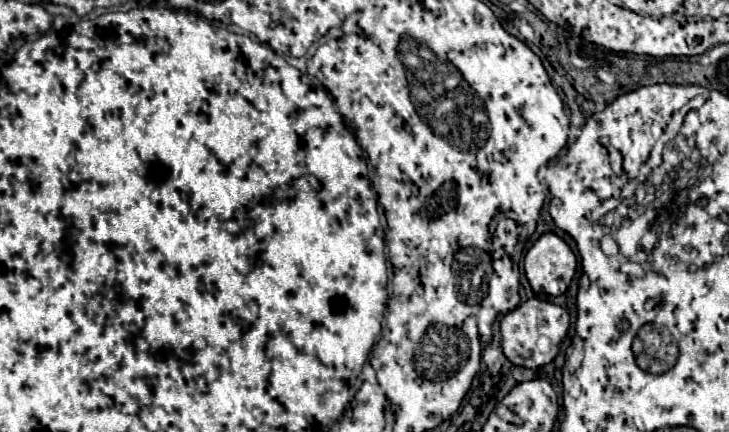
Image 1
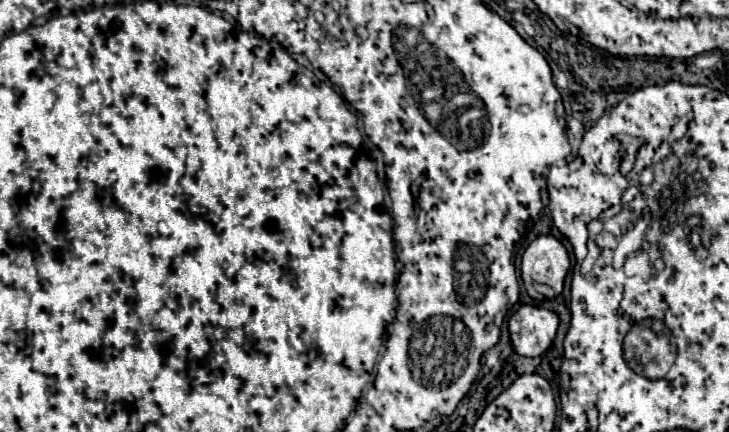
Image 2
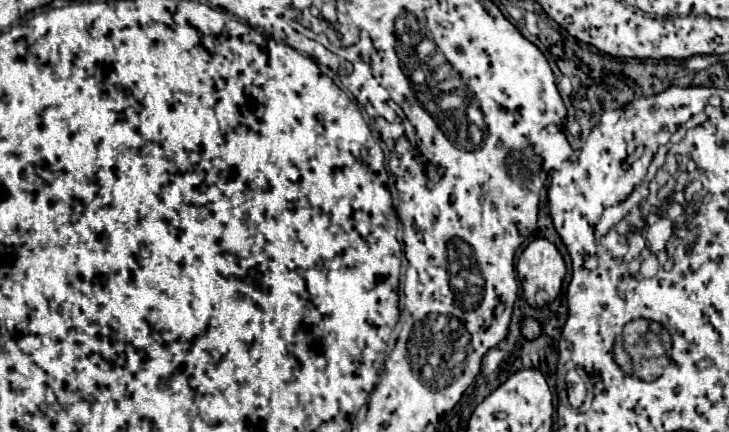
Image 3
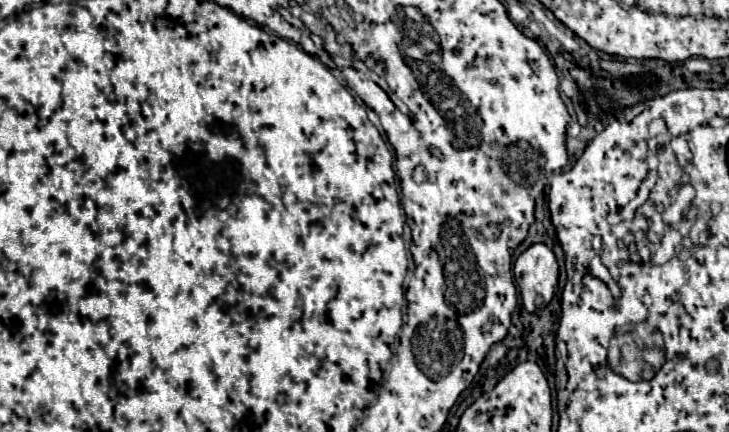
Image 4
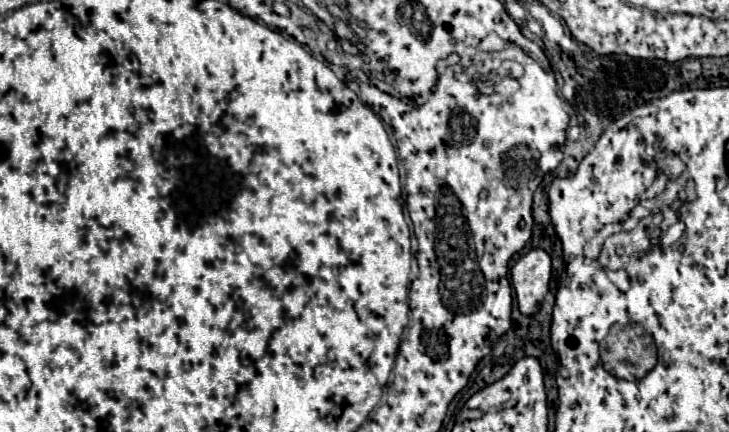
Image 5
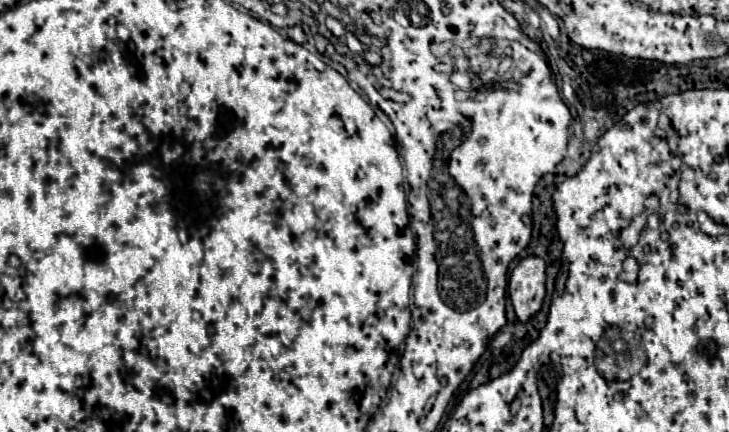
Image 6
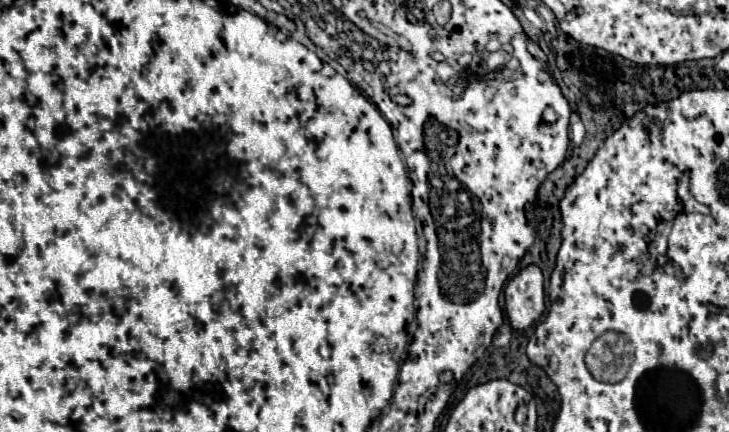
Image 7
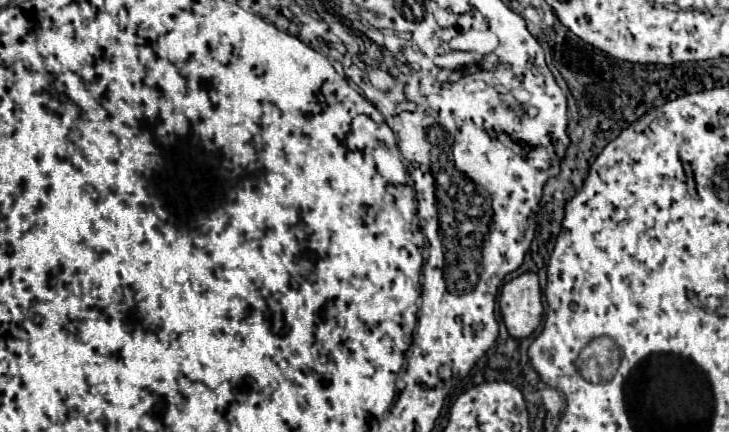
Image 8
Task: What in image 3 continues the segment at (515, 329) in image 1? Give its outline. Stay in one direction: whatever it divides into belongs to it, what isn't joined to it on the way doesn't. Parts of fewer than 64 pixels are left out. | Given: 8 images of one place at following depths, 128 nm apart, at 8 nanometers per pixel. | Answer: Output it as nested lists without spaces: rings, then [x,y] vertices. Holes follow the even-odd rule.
[[[528,316],[528,318],[524,318],[522,324],[520,324],[520,332],[522,332],[522,336],[524,336],[526,340],[536,340],[536,338],[542,334],[542,324],[540,324],[540,320]]]

